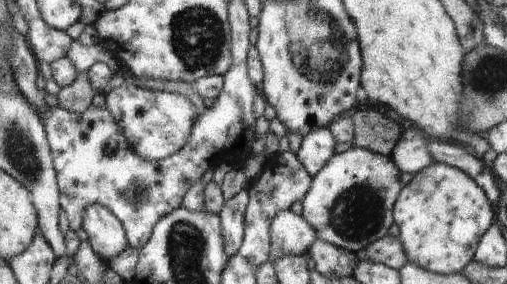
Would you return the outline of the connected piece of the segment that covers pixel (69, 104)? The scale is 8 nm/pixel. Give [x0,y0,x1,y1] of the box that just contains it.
[58,72,95,113]

